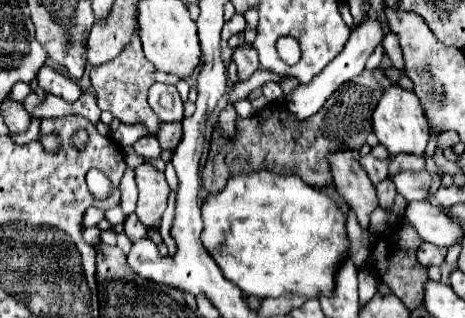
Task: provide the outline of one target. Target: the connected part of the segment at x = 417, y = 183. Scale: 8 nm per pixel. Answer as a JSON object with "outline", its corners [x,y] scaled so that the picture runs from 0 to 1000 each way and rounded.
{"outline":[[[914,531],[914,538],[862,538],[849,550],[845,575],[854,588],[854,601],[875,626],[875,632],[897,632],[897,626],[914,626],[918,601],[927,594],[927,563],[931,550]]]}

